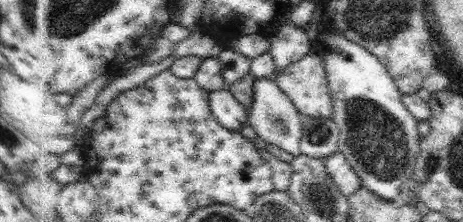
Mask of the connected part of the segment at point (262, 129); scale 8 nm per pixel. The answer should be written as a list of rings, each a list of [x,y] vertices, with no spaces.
[[[257,77],[256,102],[250,111],[250,121],[251,126],[257,131],[258,137],[281,146],[294,156],[303,154],[302,141],[305,126],[302,114],[291,96],[278,84],[277,77]]]

